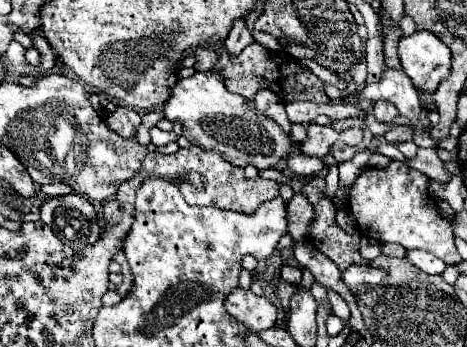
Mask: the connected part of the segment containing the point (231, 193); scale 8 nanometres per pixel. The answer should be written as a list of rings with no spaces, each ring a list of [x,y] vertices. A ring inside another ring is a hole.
[[[188,146],[188,148],[180,148],[176,154],[170,154],[170,156],[164,156],[160,152],[150,152],[142,162],[140,172],[136,172],[136,176],[126,180],[118,188],[116,198],[120,202],[132,204],[134,196],[136,196],[136,190],[138,190],[138,186],[144,178],[148,178],[148,176],[170,176],[172,178],[172,172],[186,172],[186,170],[198,170],[202,174],[202,182],[204,182],[204,190],[196,190],[192,186],[182,184],[182,188],[180,188],[182,196],[192,206],[214,206],[214,208],[220,208],[220,210],[232,210],[232,212],[242,212],[242,214],[250,216],[250,214],[256,212],[256,208],[262,202],[276,198],[278,188],[280,188],[280,184],[276,180],[266,180],[266,178],[260,178],[260,176],[254,178],[254,180],[248,180],[248,178],[244,178],[242,168],[236,168],[236,166],[228,164],[218,154],[202,150],[198,146]]]

